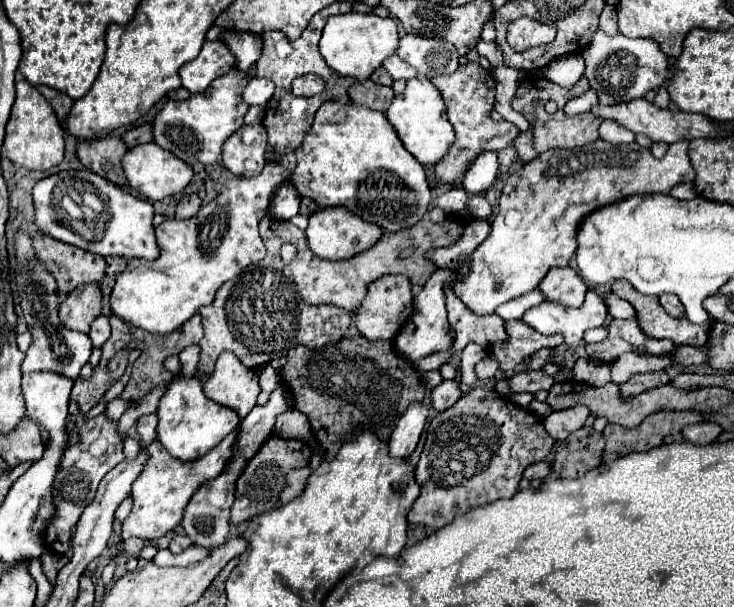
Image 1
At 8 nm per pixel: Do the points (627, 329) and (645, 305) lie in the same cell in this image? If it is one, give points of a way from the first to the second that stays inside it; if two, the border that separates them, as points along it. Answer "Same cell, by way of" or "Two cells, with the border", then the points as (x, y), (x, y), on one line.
Two cells, with the border (636, 317), (640, 328), (648, 336), (671, 340), (674, 342), (675, 347)

